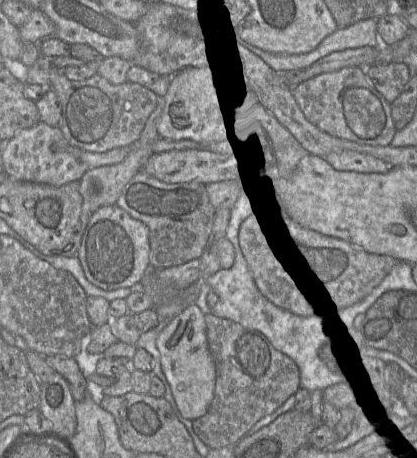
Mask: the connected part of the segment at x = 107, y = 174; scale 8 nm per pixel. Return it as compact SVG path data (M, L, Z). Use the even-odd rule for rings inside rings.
M157 96L157 104L154 111L146 121L140 137L130 144L130 152L122 162L88 170L79 180L79 192L83 198L82 210L84 212L93 214L101 207L115 205L126 184L142 169L148 157L153 154L153 143L159 138L157 126L163 112L164 104L164 98Z

